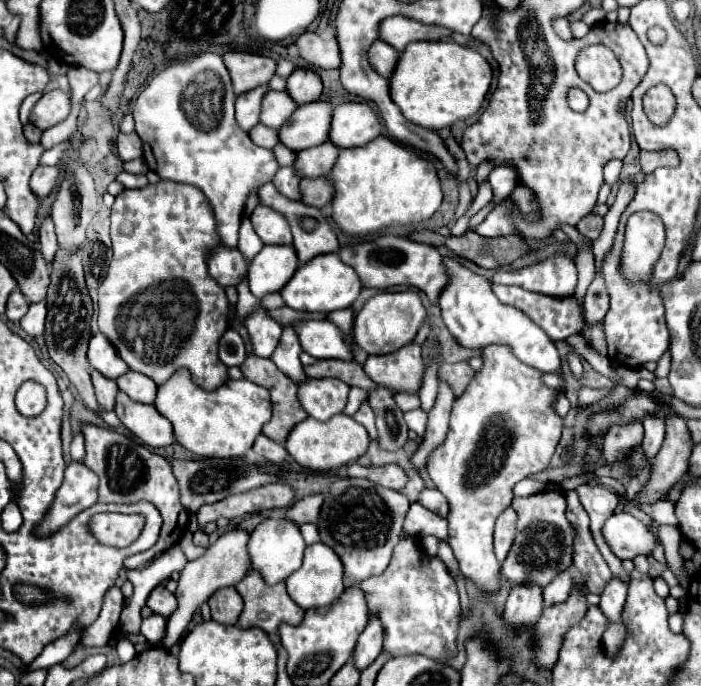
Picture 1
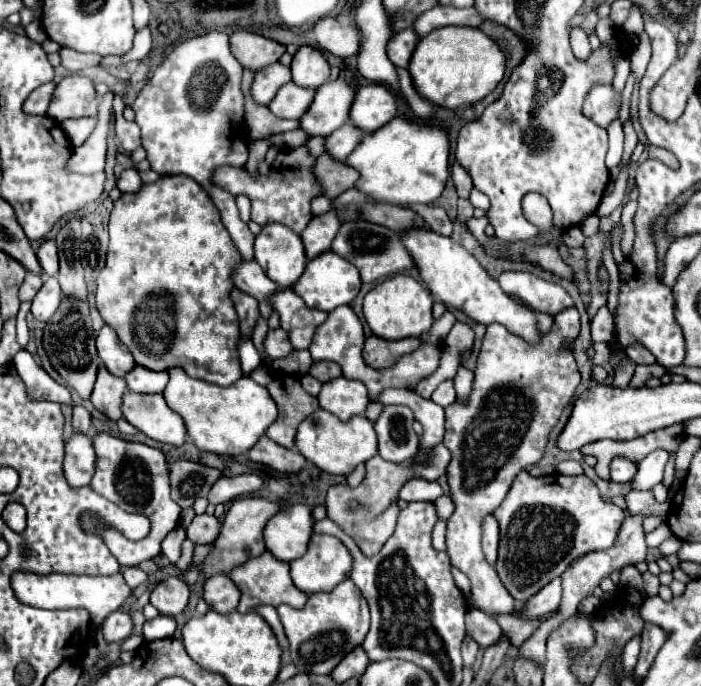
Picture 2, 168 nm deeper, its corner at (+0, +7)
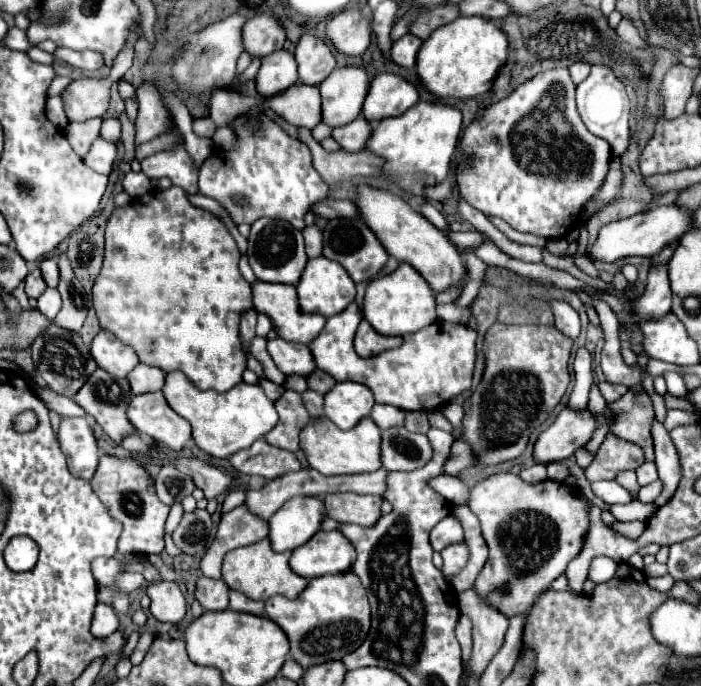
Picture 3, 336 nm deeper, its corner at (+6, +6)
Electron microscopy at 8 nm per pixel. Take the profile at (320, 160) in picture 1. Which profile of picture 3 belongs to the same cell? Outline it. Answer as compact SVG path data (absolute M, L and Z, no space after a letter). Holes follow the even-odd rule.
M355 118L353 122L345 124L345 126L339 126L339 128L333 128L331 136L335 138L335 142L347 150L347 152L361 152L369 134L373 130L373 124L365 122L365 118Z

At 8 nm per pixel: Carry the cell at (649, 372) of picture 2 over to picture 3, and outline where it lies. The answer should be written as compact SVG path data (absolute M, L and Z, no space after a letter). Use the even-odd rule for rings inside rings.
M629 390L623 398L609 404L613 412L611 432L621 436L623 440L631 440L645 450L645 458L653 460L653 436L651 436L651 420L655 418L654 407L649 392L643 390L635 394Z

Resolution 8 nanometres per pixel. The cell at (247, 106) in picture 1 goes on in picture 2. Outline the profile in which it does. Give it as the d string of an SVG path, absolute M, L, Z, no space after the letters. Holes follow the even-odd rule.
M277 61L277 63L267 65L265 69L257 71L253 87L251 87L251 95L255 97L257 103L269 105L271 99L277 95L277 91L289 81L291 81L291 69Z

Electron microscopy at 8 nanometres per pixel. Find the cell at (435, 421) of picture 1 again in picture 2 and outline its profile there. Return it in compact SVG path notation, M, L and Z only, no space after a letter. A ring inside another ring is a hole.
M437 445L433 453L429 455L429 461L425 465L411 465L411 461L405 461L403 465L393 465L379 455L367 461L367 477L359 487L349 487L349 485L333 485L327 491L327 517L335 521L345 533L349 533L353 539L357 539L357 545L365 555L377 553L381 545L393 535L399 507L397 507L397 493L401 485L407 479L413 477L423 477L427 481L437 481L441 475L445 475L447 465L451 461L451 453L445 445Z

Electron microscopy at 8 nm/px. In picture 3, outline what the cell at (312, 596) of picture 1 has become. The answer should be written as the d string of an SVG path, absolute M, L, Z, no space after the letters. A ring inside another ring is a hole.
M319 530L309 542L293 550L289 566L299 576L311 580L325 574L343 574L355 562L353 544L337 530Z

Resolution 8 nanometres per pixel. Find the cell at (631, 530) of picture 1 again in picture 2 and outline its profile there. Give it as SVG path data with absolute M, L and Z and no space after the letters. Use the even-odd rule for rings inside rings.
M527 471L517 473L507 497L493 515L501 529L497 575L509 595L523 603L551 579L561 577L573 559L609 549L625 519L625 511L605 503L595 483L585 475L531 477Z

